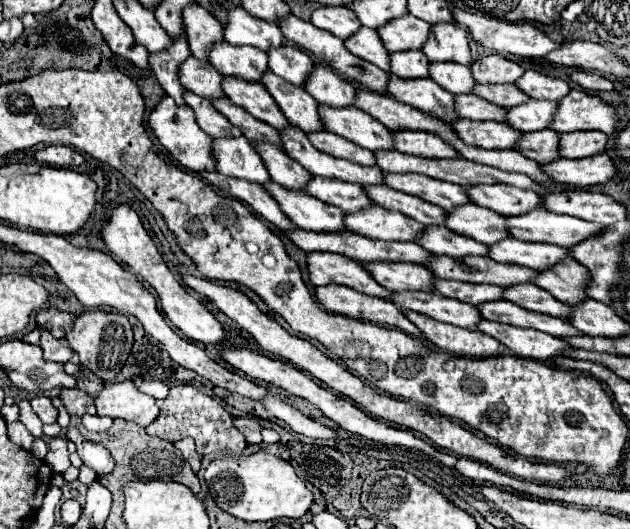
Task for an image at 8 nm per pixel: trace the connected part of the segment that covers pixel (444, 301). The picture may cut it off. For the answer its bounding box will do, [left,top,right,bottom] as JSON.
[390,292,482,330]

